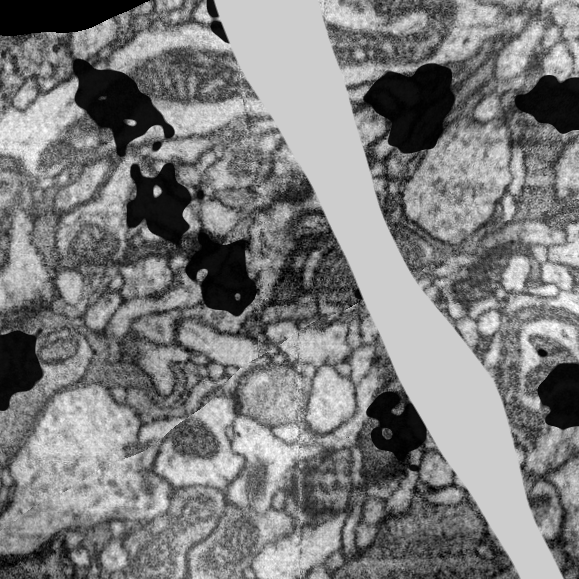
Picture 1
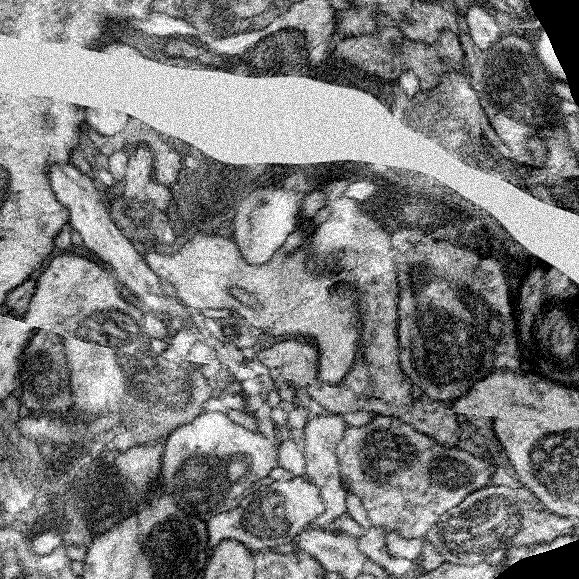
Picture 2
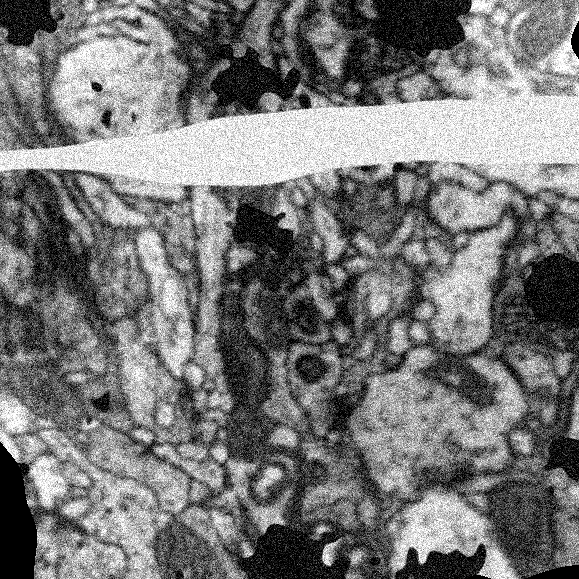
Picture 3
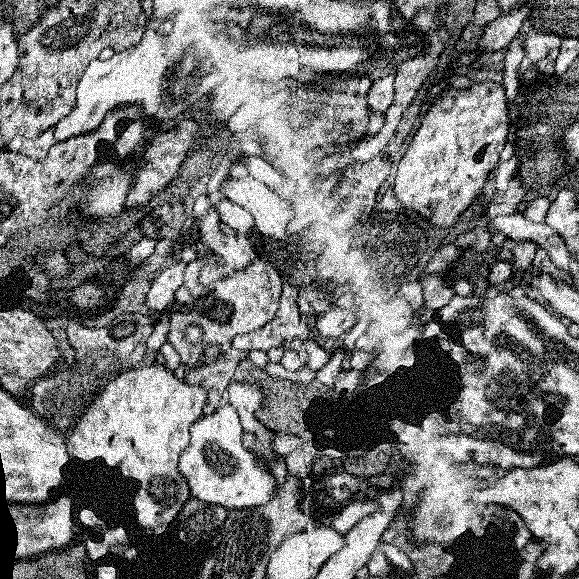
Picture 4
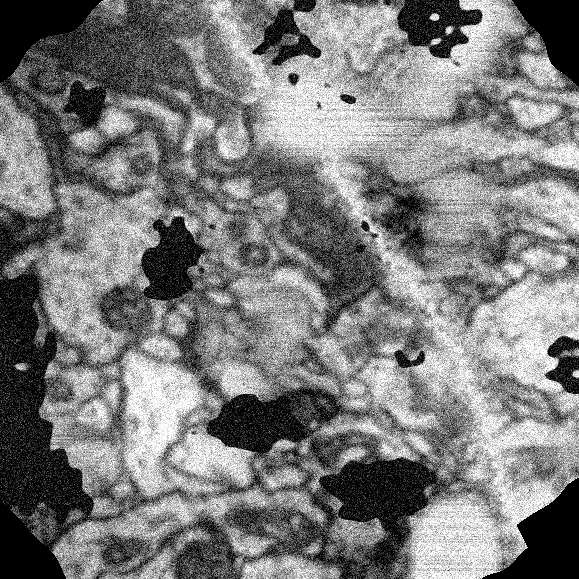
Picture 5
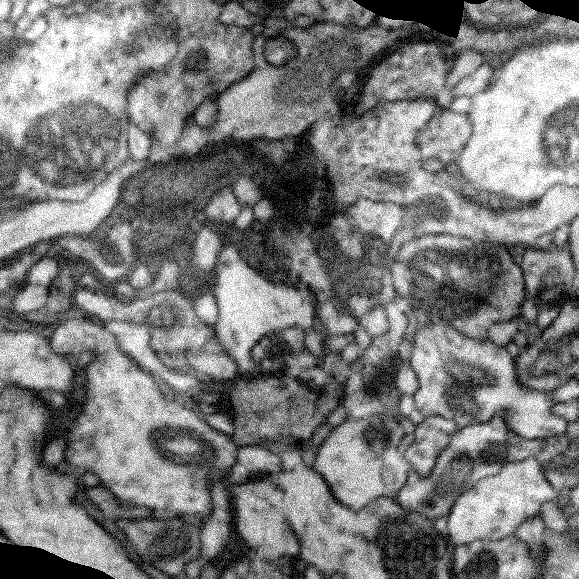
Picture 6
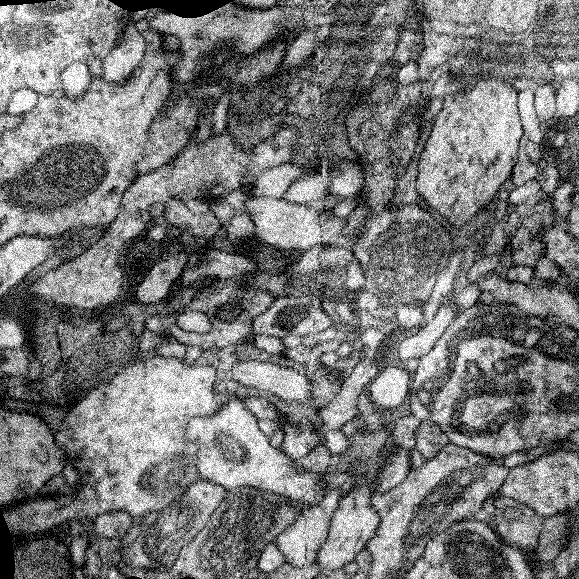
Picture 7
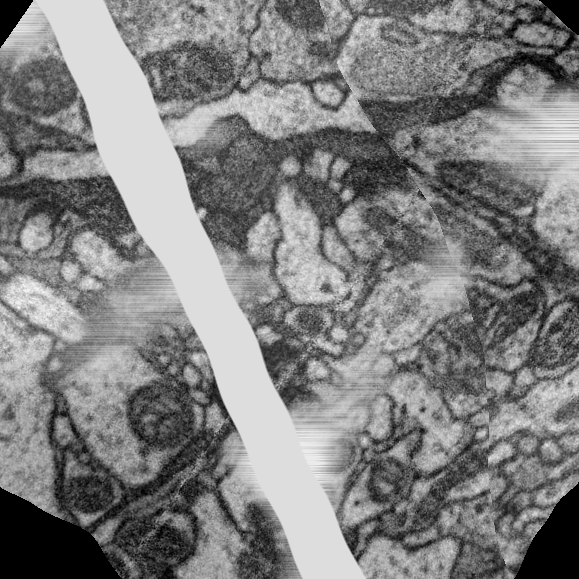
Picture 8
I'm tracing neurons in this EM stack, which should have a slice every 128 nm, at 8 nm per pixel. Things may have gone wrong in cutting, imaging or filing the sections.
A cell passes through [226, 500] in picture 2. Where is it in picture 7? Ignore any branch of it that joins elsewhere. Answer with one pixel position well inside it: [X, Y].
[355, 523]

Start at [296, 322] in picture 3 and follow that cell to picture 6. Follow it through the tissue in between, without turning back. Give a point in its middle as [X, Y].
[274, 350]

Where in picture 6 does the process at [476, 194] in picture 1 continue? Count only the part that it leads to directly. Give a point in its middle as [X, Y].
[509, 150]

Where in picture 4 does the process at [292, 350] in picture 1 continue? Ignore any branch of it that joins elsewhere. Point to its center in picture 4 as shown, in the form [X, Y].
[316, 357]

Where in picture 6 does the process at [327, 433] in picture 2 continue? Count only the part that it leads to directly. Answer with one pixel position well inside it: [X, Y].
[458, 378]

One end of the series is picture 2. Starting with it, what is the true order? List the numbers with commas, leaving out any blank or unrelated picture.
2, 8, 6, 5, 3, 7, 4, 1

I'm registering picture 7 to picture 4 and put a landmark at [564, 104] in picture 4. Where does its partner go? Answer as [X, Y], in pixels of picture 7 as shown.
[571, 127]

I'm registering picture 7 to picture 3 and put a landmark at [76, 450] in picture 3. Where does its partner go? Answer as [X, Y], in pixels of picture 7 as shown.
[198, 51]

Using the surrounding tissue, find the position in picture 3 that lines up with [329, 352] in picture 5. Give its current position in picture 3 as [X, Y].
[298, 253]

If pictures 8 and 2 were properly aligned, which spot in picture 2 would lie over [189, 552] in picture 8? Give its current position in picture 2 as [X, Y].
[106, 506]

